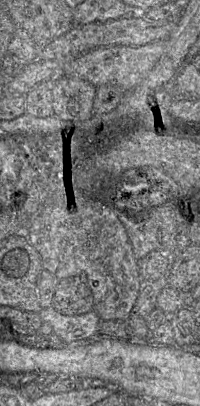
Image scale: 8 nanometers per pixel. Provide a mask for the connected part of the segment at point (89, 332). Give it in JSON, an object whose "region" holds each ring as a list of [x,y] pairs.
{"region":[[[50,306],[42,308],[39,315],[43,322],[48,322],[52,326],[53,333],[66,344],[102,336],[98,335],[100,318],[93,310],[81,315],[64,315]]]}

